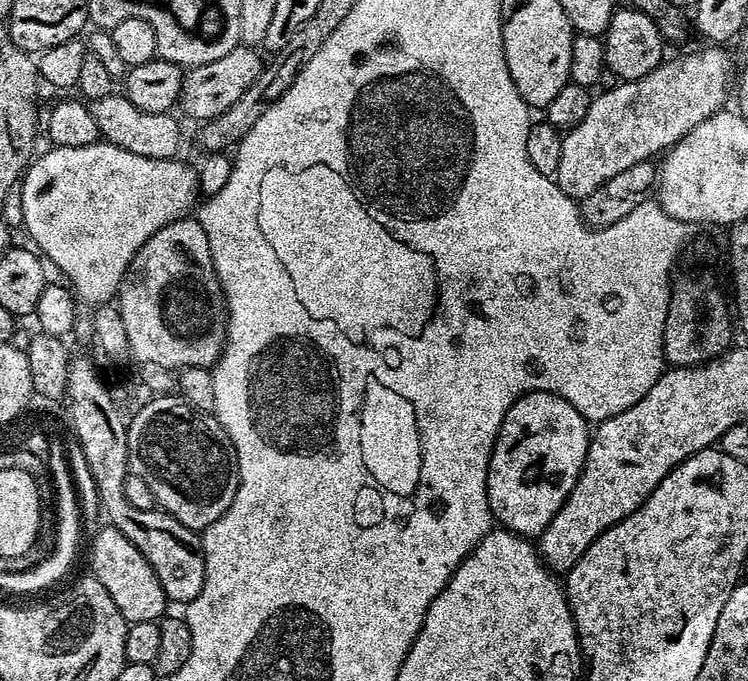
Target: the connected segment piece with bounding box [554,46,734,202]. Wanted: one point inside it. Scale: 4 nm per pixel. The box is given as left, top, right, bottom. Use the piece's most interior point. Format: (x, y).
(636, 121)

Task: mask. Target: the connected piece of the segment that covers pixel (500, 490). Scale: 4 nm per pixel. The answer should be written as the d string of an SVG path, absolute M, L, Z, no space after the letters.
M527 392L506 414L488 460L488 505L501 529L538 538L566 502L586 462L590 424L553 392Z

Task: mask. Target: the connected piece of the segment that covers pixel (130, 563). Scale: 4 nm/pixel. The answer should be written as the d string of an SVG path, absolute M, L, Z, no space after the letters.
M115 526L104 528L92 540L92 568L95 579L101 580L114 598L125 620L159 621L169 611L170 601L164 593L158 574L148 559L125 532Z

